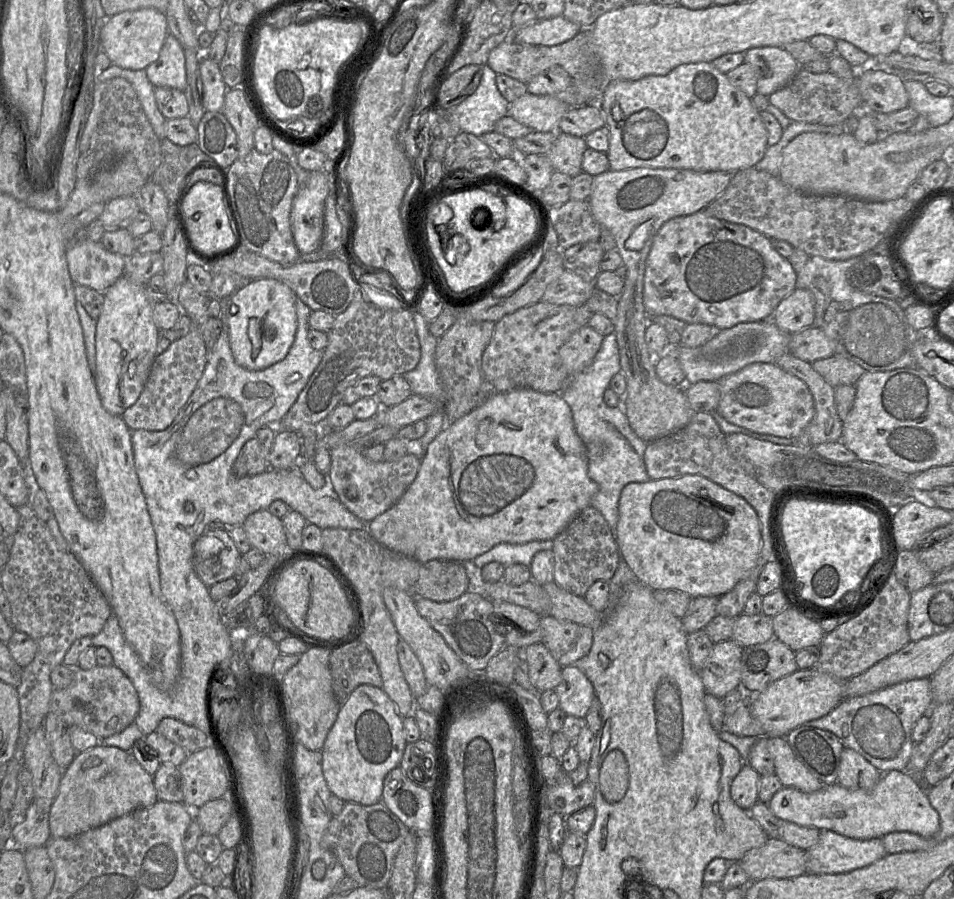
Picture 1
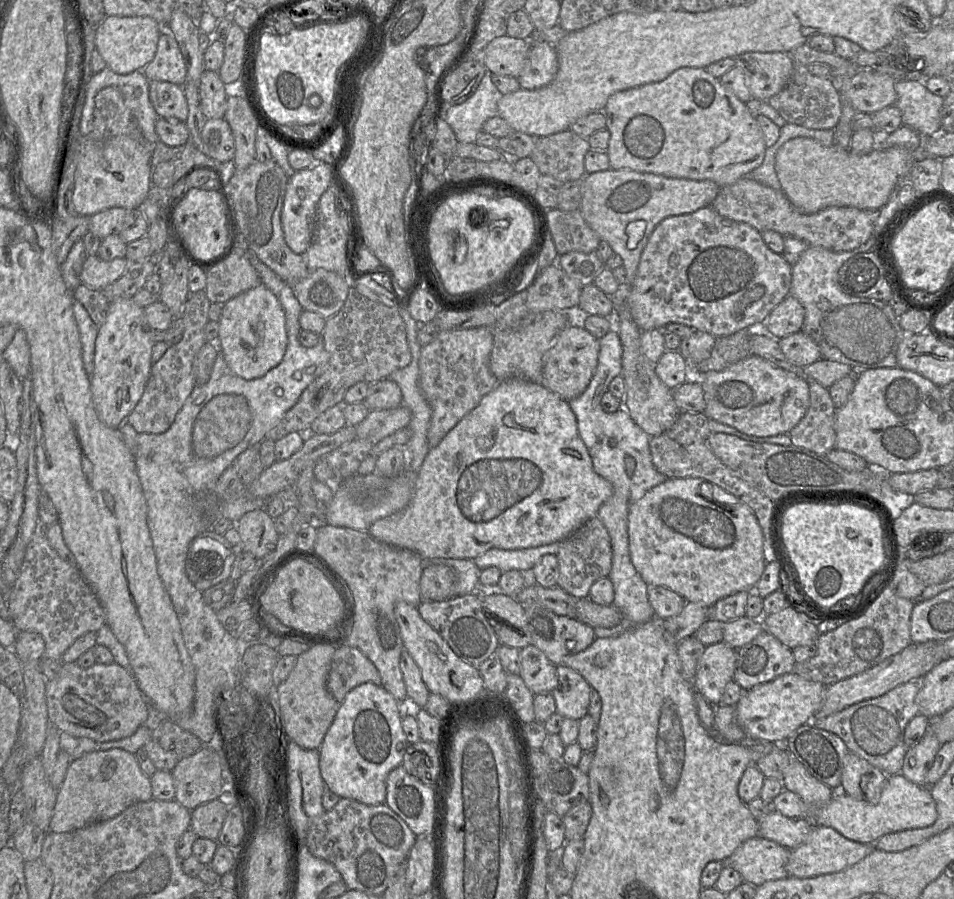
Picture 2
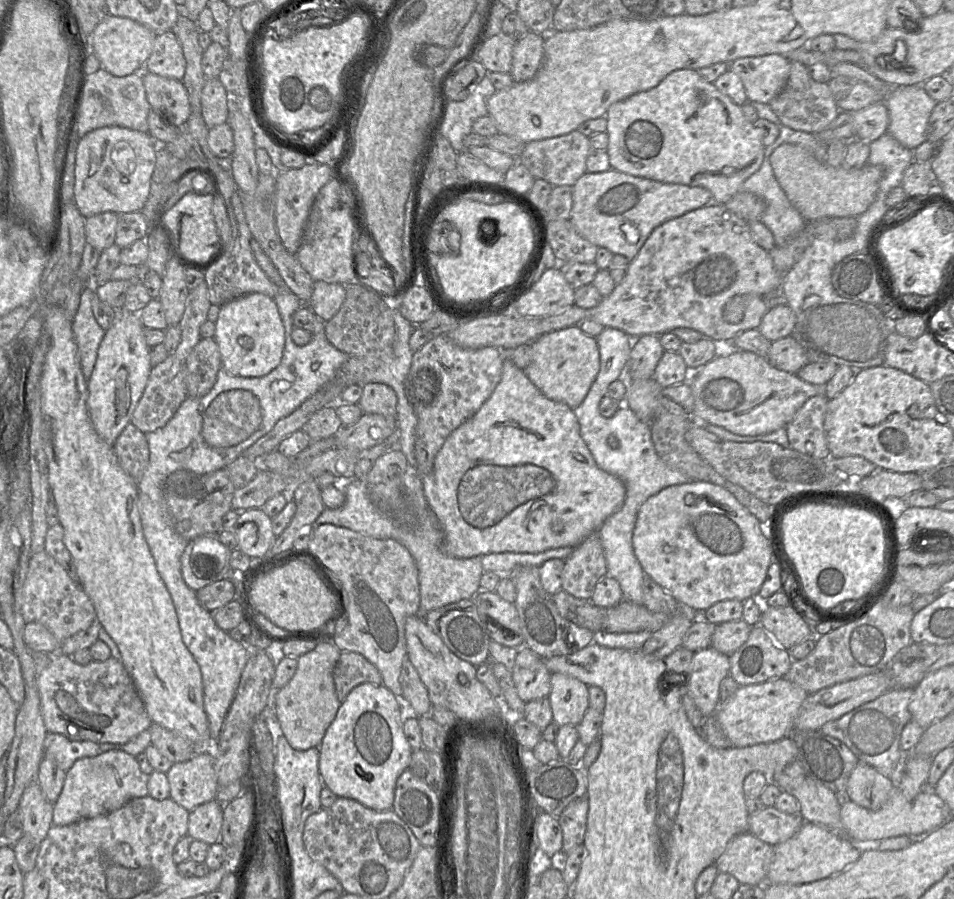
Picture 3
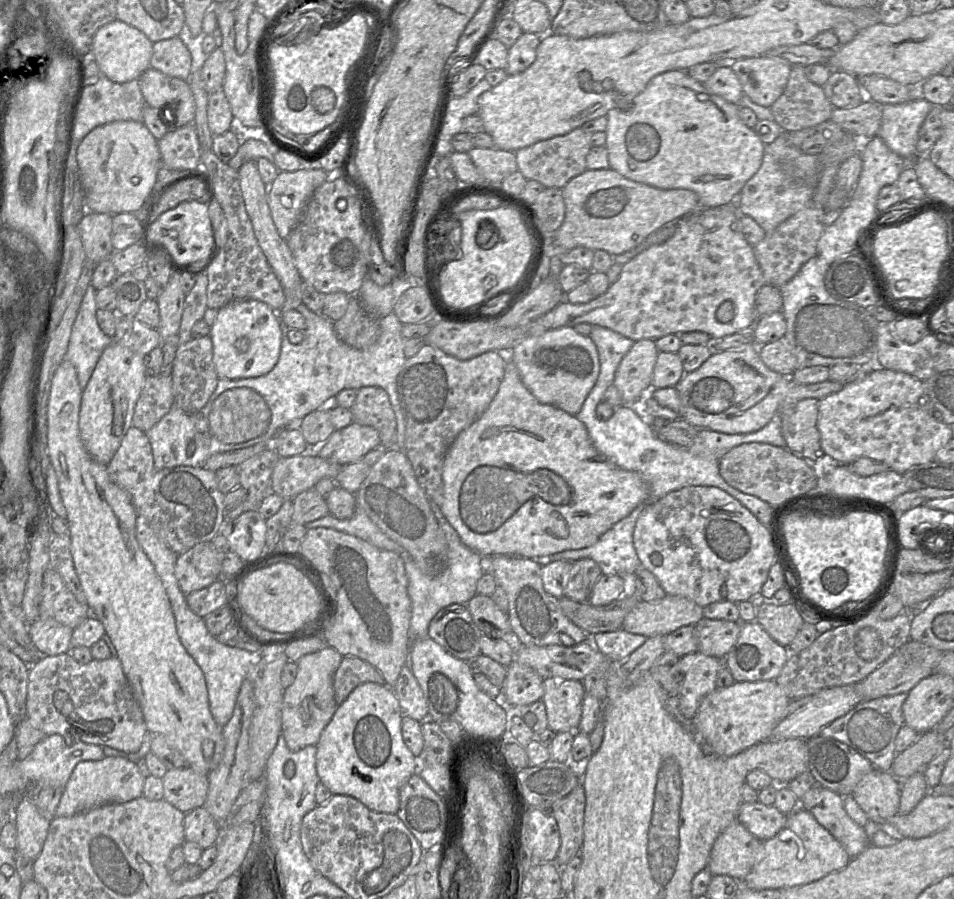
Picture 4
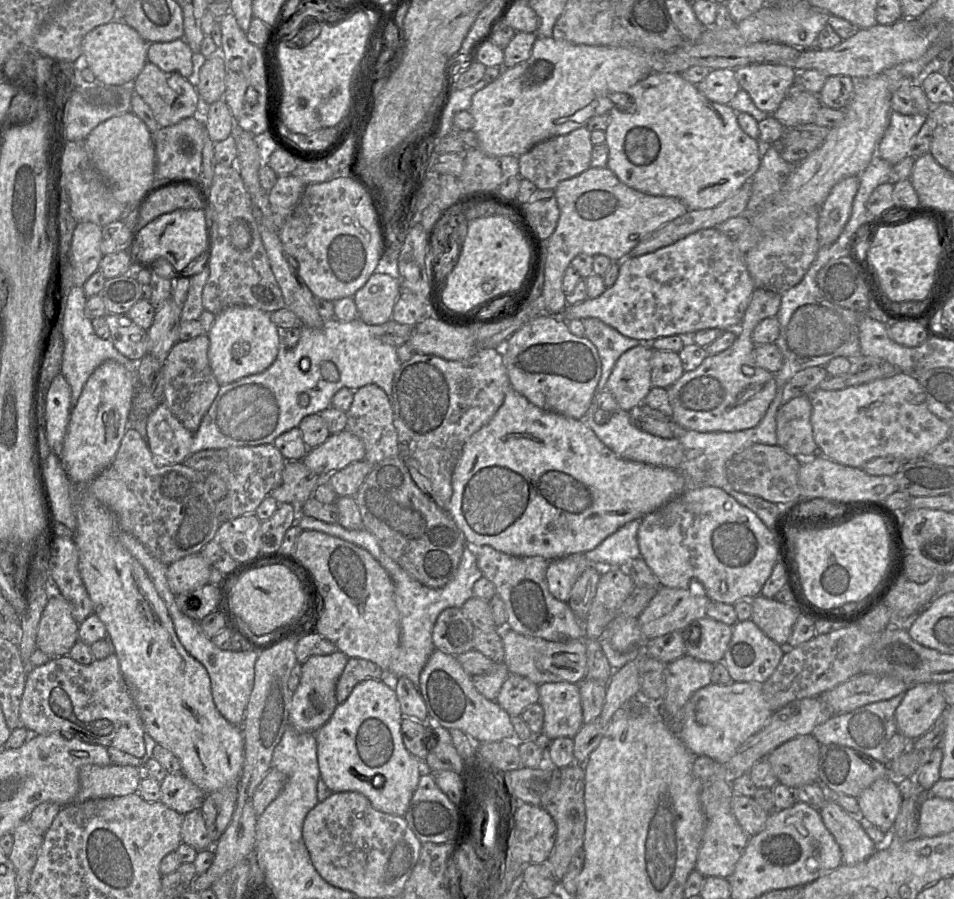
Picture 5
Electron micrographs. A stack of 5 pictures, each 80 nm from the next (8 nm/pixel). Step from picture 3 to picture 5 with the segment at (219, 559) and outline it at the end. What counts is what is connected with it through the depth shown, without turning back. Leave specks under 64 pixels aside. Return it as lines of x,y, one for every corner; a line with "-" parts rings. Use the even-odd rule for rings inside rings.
200,552
185,556
167,565
168,586
175,595
200,588
209,582
211,568

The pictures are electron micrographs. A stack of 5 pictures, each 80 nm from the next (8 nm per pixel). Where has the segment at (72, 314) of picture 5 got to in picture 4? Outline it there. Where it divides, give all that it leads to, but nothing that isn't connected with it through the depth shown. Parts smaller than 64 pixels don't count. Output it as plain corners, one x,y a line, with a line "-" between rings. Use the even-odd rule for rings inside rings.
91,284
85,291
65,355
65,359
75,367
82,390
86,387
103,350
113,343
113,337
106,335
97,323
96,291

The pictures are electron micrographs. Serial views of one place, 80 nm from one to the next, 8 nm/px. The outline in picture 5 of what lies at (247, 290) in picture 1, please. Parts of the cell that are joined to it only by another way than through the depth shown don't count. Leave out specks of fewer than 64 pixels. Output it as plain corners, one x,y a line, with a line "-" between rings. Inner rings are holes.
252,306
224,309
216,315
207,335
209,362
220,386
265,371
278,356
280,329
271,321
270,313

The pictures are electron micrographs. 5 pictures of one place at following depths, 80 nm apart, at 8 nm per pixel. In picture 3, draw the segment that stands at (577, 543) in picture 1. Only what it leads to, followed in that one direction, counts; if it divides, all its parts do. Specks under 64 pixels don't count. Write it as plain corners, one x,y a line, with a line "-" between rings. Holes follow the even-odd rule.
598,533
587,537
565,559
562,590
590,600
597,582
607,575
606,558

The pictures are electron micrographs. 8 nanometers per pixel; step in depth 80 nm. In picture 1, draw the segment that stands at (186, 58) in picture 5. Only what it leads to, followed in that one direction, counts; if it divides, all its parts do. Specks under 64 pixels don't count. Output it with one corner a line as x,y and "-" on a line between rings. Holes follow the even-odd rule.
167,35
157,60
148,65
145,71
154,87
184,91
187,84
184,49
173,35

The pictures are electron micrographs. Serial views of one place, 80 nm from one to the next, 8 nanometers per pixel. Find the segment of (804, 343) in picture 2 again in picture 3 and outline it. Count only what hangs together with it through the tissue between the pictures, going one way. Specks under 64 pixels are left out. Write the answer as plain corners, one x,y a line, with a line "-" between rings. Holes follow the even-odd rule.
792,336
772,342
767,360
775,368
791,374
808,364
805,349

